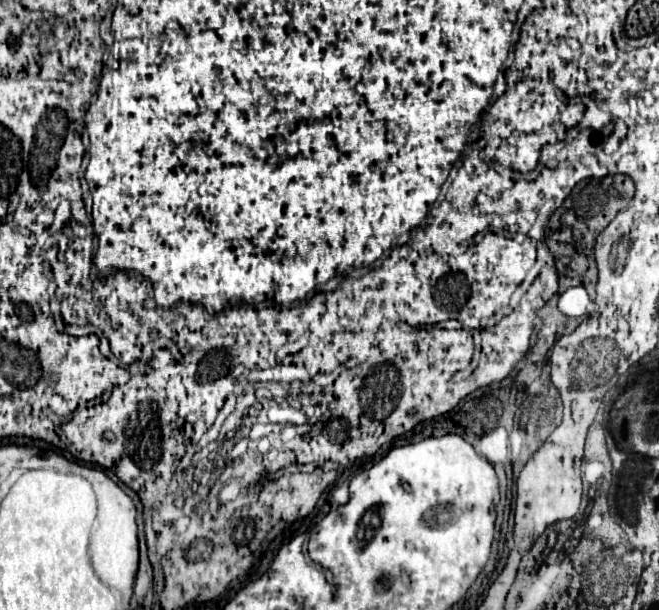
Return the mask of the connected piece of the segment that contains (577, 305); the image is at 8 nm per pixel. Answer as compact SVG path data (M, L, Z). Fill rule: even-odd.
M569 287L563 295L559 295L559 309L569 317L581 317L587 313L589 295L583 287Z

